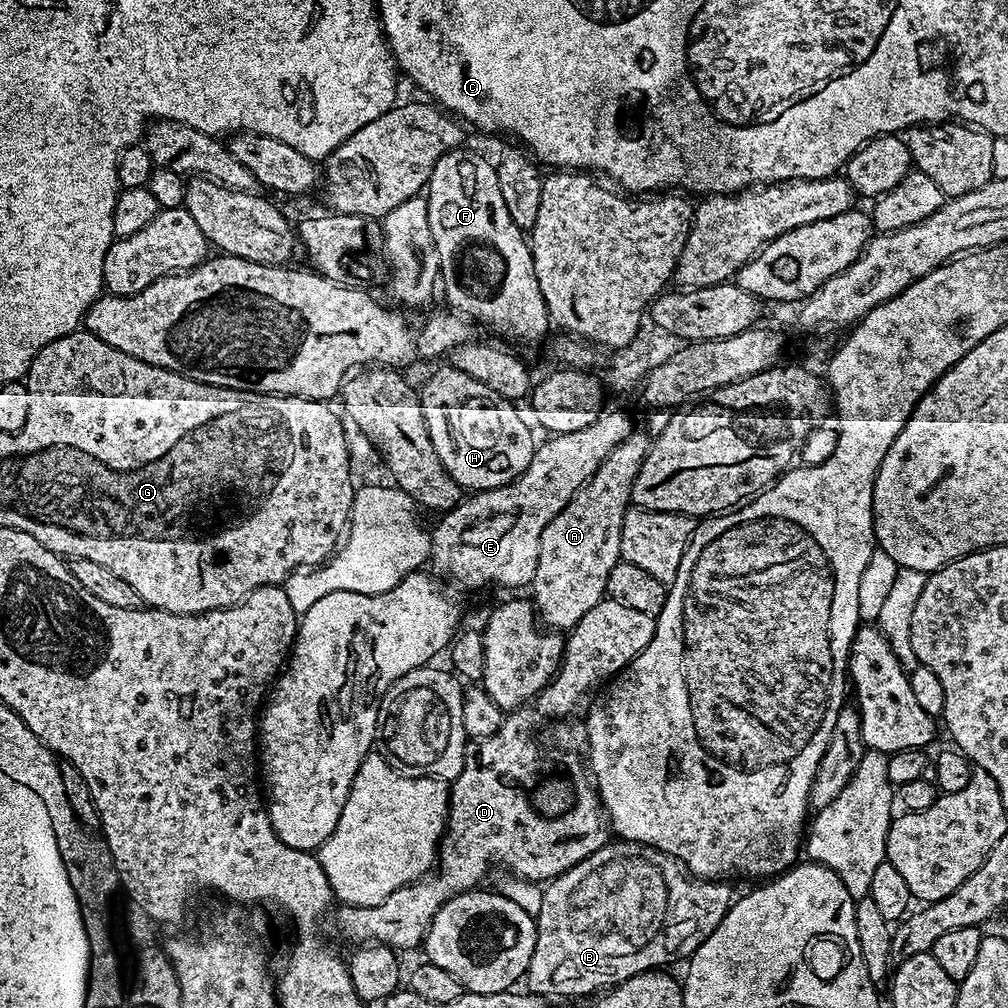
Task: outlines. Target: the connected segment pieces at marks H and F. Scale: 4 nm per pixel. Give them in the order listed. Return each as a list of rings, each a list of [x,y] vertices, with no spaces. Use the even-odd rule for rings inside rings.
[[[451,366],[440,368],[428,381],[425,382],[424,388],[419,389],[420,405],[422,406],[422,418],[426,418],[426,430],[430,434],[430,442],[434,442],[434,450],[438,452],[438,458],[442,462],[442,466],[446,466],[446,470],[450,474],[450,478],[454,478],[454,482],[458,482],[461,489],[471,490],[472,492],[489,492],[491,488],[498,486],[506,486],[510,481],[518,479],[526,470],[526,466],[530,466],[532,456],[536,453],[537,441],[532,440],[532,432],[528,429],[526,421],[520,417],[520,412],[515,403],[506,398],[502,398],[498,394],[494,394],[494,390],[490,390],[490,386],[482,386],[482,382],[478,382],[476,378],[470,378],[470,374],[462,374],[462,370]]]
[[[461,146],[444,152],[432,168],[426,189],[430,238],[434,238],[440,267],[439,287],[442,292],[444,288],[444,296],[448,299],[447,307],[469,321],[477,320],[482,327],[489,328],[500,336],[509,336],[512,340],[540,340],[544,331],[550,328],[550,321],[542,290],[538,290],[529,241],[506,210],[501,187],[498,186],[497,165],[466,149],[467,147]]]

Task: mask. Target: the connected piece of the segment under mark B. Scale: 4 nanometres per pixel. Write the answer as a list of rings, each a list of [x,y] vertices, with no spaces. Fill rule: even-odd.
[[[613,839],[611,842],[602,844],[594,854],[590,854],[582,862],[574,867],[568,868],[557,876],[555,880],[547,881],[542,894],[542,910],[534,918],[536,922],[536,941],[534,942],[534,954],[530,958],[530,966],[526,973],[527,991],[555,998],[555,996],[588,996],[591,992],[599,993],[615,985],[621,984],[623,980],[634,978],[643,972],[663,969],[664,964],[672,964],[675,960],[687,961],[696,953],[696,948],[714,934],[714,930],[722,922],[722,918],[728,913],[728,909],[734,903],[732,888],[728,882],[720,880],[702,880],[689,874],[684,865],[670,854],[666,854],[657,848],[651,848],[645,844],[639,844],[633,840]]]

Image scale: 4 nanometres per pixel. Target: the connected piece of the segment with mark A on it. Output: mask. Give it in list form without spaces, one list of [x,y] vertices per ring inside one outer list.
[[[636,430],[621,444],[614,446],[614,450],[610,450],[602,466],[598,466],[596,473],[588,479],[588,483],[577,490],[568,505],[552,519],[550,526],[542,530],[538,566],[530,585],[530,600],[537,617],[549,629],[571,630],[582,618],[582,614],[586,614],[586,610],[594,610],[594,606],[605,599],[606,578],[610,578],[610,570],[614,570],[614,566],[621,561],[622,522],[624,515],[630,510],[632,483],[646,458],[649,443],[649,437],[644,437],[640,430]]]

